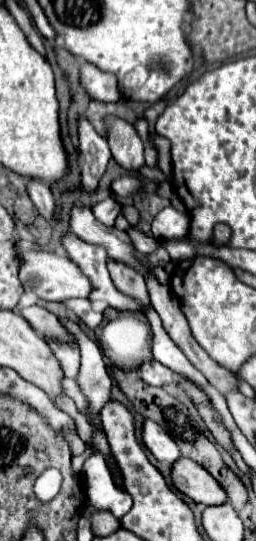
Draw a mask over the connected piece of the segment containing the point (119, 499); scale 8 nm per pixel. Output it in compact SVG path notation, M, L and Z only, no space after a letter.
M96 452L92 454L84 468L82 468L86 492L90 498L92 508L96 510L110 510L118 520L132 508L132 500L128 492L114 488L114 482L106 470L102 456Z

